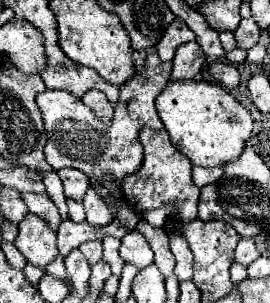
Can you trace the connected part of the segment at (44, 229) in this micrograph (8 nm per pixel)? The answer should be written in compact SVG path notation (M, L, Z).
M28 214L20 224L18 224L20 232L16 238L16 248L22 252L22 256L38 266L38 268L46 268L56 256L58 256L58 248L56 248L56 232L50 230L50 226L34 216Z

